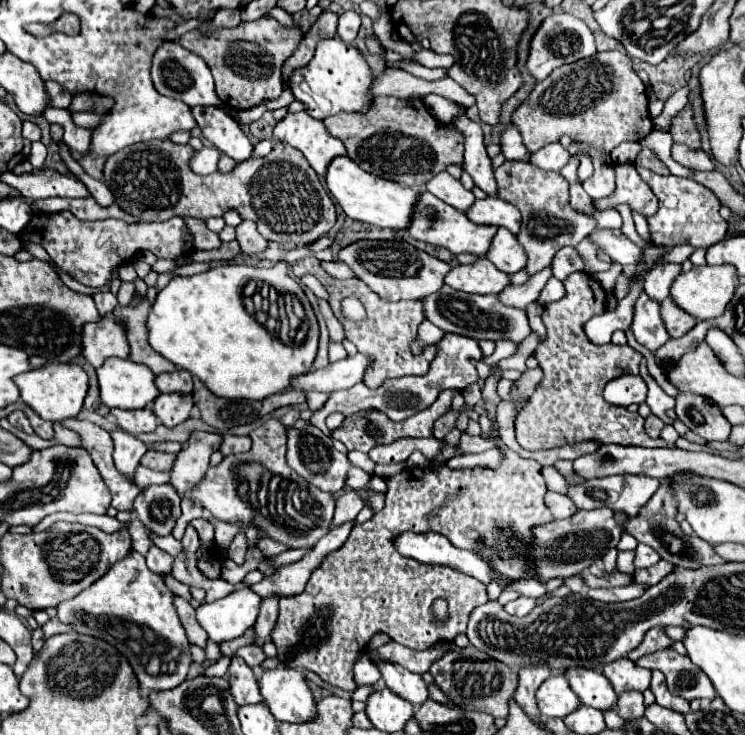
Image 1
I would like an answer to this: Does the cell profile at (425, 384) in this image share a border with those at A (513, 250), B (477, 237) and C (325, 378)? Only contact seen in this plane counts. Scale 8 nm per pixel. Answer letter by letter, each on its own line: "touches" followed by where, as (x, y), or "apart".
A: apart
B: apart
C: touches (346, 388)

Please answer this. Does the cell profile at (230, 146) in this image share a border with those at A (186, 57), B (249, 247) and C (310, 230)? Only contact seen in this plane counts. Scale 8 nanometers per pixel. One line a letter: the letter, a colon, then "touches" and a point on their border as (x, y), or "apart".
A: touches (206, 105)
B: apart
C: touches (245, 160)

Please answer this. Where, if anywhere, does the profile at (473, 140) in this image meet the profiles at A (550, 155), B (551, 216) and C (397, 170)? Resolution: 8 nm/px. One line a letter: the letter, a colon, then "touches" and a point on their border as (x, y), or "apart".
A: apart
B: touches (496, 182)
C: touches (464, 144)

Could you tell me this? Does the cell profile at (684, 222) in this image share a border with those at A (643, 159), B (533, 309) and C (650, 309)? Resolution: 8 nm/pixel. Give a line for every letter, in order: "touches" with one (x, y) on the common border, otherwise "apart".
A: touches (651, 170)
B: apart
C: apart

